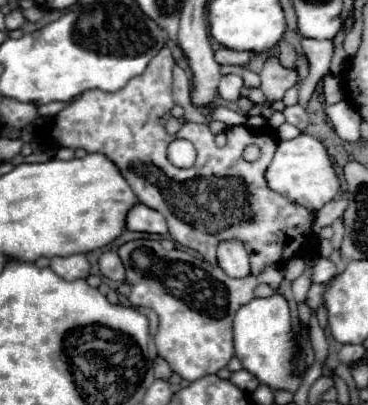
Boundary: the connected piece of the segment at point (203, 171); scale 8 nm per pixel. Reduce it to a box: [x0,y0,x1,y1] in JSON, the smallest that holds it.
[39,45,315,273]

